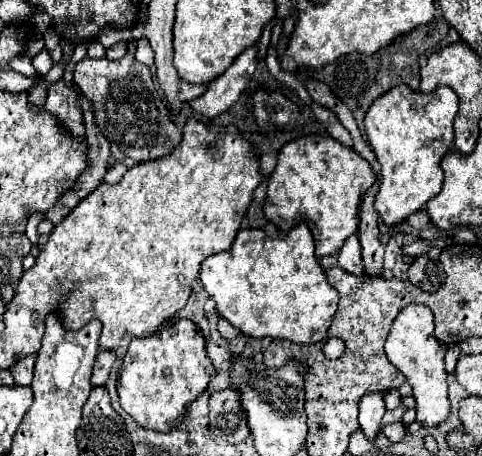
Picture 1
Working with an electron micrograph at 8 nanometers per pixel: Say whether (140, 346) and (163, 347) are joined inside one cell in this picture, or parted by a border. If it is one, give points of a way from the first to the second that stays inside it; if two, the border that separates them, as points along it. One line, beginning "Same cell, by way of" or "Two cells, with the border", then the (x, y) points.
Same cell, by way of (151, 343)

